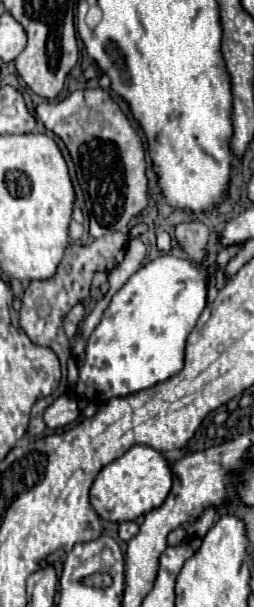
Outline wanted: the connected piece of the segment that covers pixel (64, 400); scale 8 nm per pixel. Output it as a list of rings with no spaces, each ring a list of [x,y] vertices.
[[[61,394],[47,410],[45,410],[45,424],[55,430],[61,426],[71,424],[73,420],[77,420],[79,416],[79,408],[77,408],[77,400],[71,394]]]

